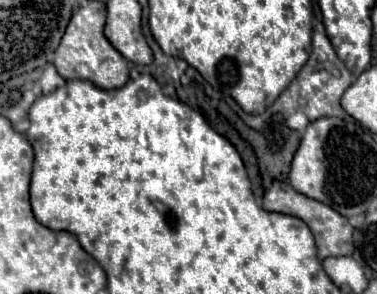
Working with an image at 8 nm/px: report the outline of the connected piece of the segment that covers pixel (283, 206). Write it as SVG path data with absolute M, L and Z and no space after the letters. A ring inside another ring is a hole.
M274 180L272 182L272 186L264 194L262 202L264 202L264 210L290 214L290 216L298 216L300 220L304 220L308 224L308 228L312 230L312 234L314 234L316 248L318 248L318 258L320 260L324 260L328 256L350 256L352 254L352 250L354 250L354 240L352 240L354 228L348 224L348 220L344 216L340 216L330 206L326 206L326 204L314 200L314 198L306 198L304 194L298 194L296 190L292 190L282 180Z

